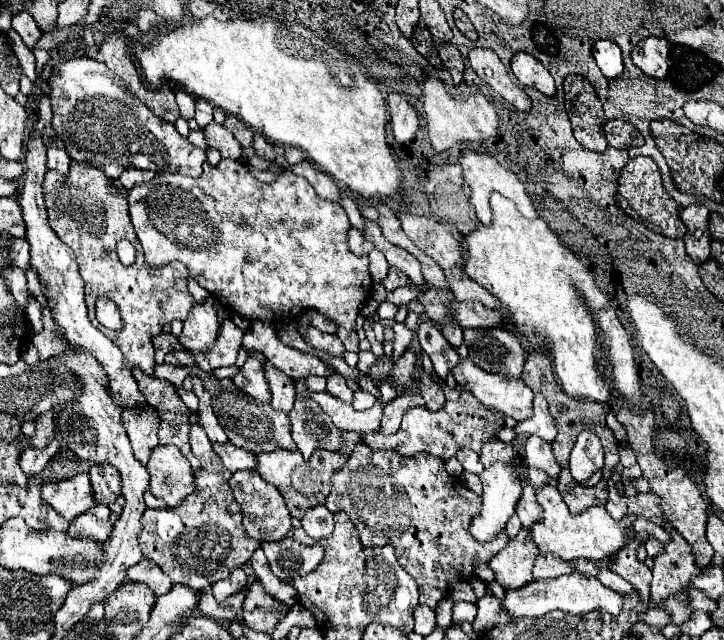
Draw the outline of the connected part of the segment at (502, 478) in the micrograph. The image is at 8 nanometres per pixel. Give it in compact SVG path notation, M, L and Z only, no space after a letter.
M510 460L510 462L496 462L492 464L490 468L486 468L482 474L480 474L480 480L482 480L482 488L484 488L484 494L482 494L482 512L478 518L472 520L472 536L478 540L478 542L488 542L492 540L502 528L504 524L508 522L508 518L514 514L516 510L516 504L520 500L520 494L522 494L522 470L518 468L518 460Z

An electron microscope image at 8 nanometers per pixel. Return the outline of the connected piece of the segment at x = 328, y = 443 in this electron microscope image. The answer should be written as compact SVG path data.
M296 398L292 412L288 414L292 422L292 438L302 452L304 460L316 450L340 450L344 444L342 432L328 420L328 414L310 398Z

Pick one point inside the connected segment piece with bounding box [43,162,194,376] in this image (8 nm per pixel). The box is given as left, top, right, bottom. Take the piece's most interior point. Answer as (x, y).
(84, 215)

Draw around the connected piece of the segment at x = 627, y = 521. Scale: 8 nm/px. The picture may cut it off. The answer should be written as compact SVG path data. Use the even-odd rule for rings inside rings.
M552 484L538 490L536 496L538 496L540 506L544 508L544 520L540 520L538 524L532 526L530 536L538 544L540 552L550 552L550 554L554 554L554 556L558 556L562 560L578 560L578 558L604 560L606 556L616 554L618 550L622 550L628 544L626 542L626 532L628 530L634 532L632 540L640 540L640 542L646 542L648 538L656 538L658 542L668 544L668 540L670 540L670 536L666 534L666 530L662 526L652 524L652 522L644 520L642 516L626 514L620 522L616 522L608 512L604 512L604 508L598 508L598 506L588 508L582 514L572 516L568 512L568 506L562 500L558 488L552 486Z

